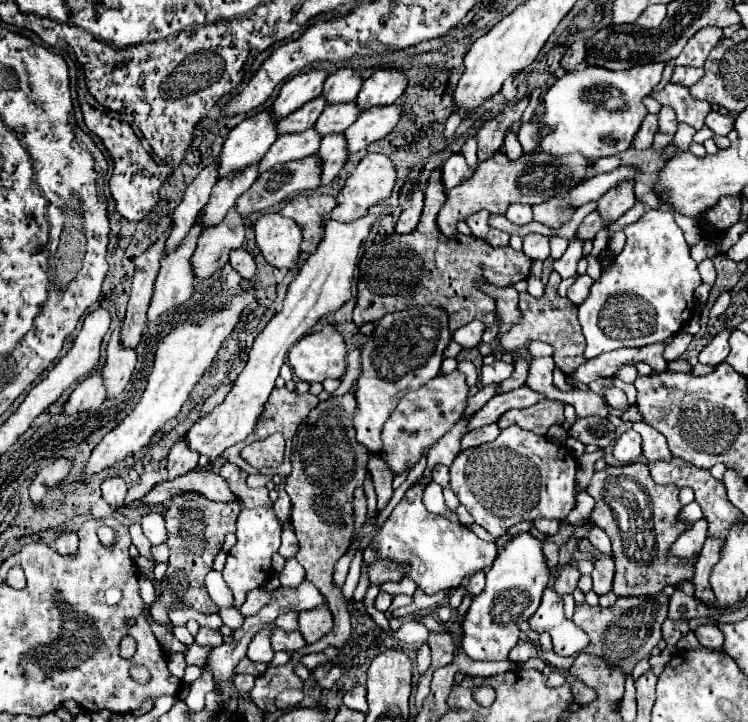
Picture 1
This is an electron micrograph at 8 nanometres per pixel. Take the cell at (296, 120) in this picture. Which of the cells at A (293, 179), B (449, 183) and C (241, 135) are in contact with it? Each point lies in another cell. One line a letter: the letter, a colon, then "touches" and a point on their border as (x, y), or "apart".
A: apart
B: apart
C: touches (276, 130)

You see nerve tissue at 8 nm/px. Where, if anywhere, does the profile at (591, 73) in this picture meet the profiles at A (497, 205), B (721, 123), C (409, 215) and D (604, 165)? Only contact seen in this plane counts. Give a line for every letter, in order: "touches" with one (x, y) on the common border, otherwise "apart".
A: touches (565, 155)
B: apart
C: apart
D: touches (603, 157)

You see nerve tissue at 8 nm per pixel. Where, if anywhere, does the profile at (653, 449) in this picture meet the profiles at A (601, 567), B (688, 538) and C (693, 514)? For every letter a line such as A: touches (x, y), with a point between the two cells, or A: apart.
A: apart
B: apart
C: apart

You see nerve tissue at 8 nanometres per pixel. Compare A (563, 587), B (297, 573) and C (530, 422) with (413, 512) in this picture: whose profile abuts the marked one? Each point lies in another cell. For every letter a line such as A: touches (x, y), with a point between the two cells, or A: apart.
A: apart
B: apart
C: apart

